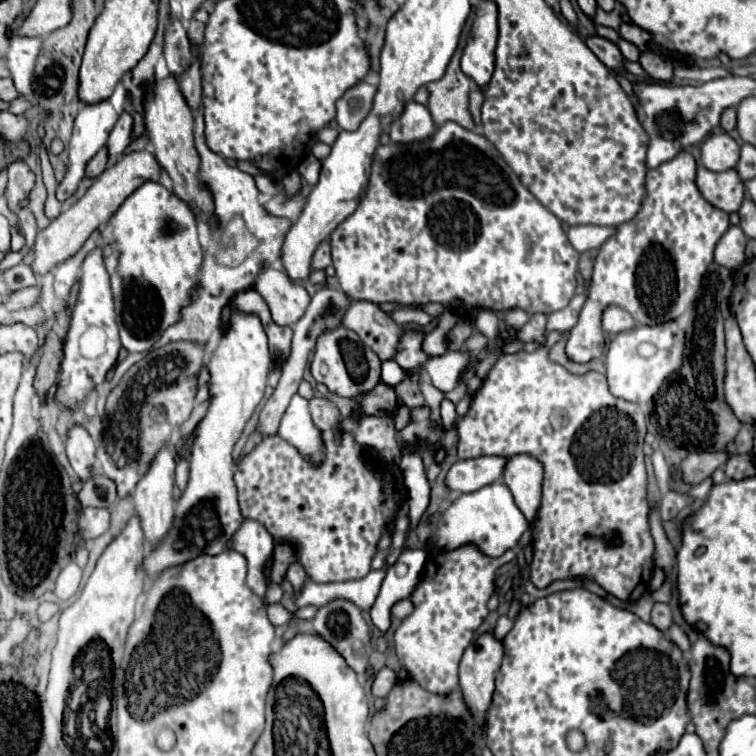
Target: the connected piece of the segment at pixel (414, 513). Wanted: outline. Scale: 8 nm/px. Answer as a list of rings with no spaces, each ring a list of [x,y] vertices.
[[[402,445],[400,471],[404,475],[404,485],[408,489],[408,503],[410,503],[410,515],[408,515],[410,527],[408,527],[408,531],[412,531],[428,507],[430,483],[426,479],[422,457],[416,451],[410,451],[406,445]]]

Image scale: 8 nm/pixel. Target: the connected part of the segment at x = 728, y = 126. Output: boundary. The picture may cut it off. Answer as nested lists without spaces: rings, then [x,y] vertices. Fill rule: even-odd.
[[[734,107],[724,109],[724,113],[720,117],[720,125],[724,131],[732,131],[736,127],[736,109]]]

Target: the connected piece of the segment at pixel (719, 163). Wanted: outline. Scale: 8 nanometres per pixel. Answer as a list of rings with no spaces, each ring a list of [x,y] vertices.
[[[728,133],[710,135],[702,147],[702,165],[710,171],[726,171],[736,167],[740,157],[738,143]]]

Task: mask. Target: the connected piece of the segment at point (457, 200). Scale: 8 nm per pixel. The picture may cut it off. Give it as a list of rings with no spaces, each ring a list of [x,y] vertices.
[[[446,121],[442,127],[434,131],[432,137],[424,141],[414,141],[412,145],[404,143],[388,143],[380,145],[372,157],[370,167],[370,183],[364,199],[360,201],[358,209],[342,221],[330,235],[330,249],[332,249],[332,265],[336,269],[336,277],[340,287],[348,297],[354,301],[372,301],[372,303],[398,303],[402,307],[422,305],[422,303],[440,303],[448,307],[452,301],[460,301],[456,311],[476,311],[476,309],[492,309],[492,311],[508,311],[508,309],[522,309],[526,313],[552,313],[564,309],[574,295],[576,287],[576,271],[578,271],[578,253],[570,245],[560,219],[548,211],[532,193],[522,185],[522,181],[512,173],[510,165],[496,153],[496,147],[480,133],[468,131],[454,121]]]

